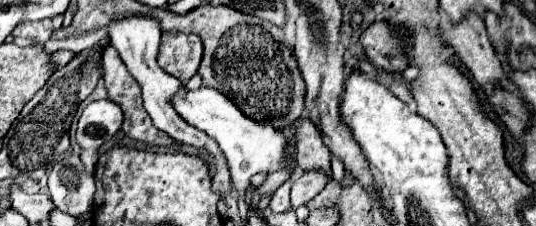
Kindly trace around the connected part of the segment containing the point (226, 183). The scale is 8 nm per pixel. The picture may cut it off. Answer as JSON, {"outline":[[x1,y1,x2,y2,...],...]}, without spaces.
{"outline":[[130,16,130,18,122,18,118,22,112,22,110,24,110,44,120,52,120,58,122,62,126,64,128,72,134,76,134,80,140,84,142,88,142,98,144,98,144,108,146,112,150,114,154,126,158,130,164,130,168,136,172,136,174,140,182,142,182,144,190,144,194,148,202,148,206,150,212,158,214,158,214,168,216,168,216,174,212,178,212,190,216,194,220,194,220,198,226,196,226,192,230,192,230,172,228,172,228,164,226,164,226,158,222,156,222,150,218,148,218,144,214,140,210,140,210,136,206,136,202,130,186,124,178,112,174,110,172,106,172,98,174,94,178,94,178,90,182,88,182,82,174,76,170,76,168,72,164,72,158,62,156,62,156,56,158,56,158,50,160,50,160,28,158,24,154,24,154,20,146,20,146,18,140,18,140,16]]}

